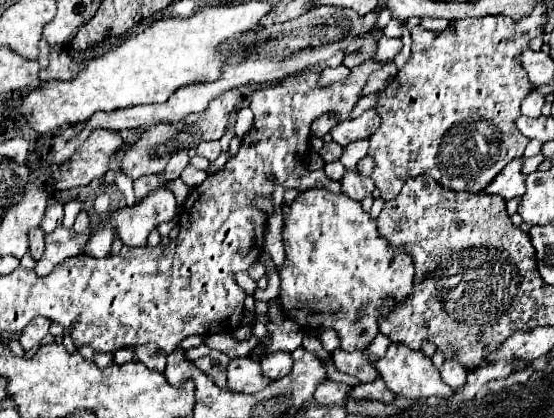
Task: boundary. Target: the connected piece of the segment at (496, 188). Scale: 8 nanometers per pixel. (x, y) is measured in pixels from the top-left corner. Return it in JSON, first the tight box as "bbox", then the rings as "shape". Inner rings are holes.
{"bbox":[484,159,526,199],"shape":[[[514,159],[512,163],[506,165],[506,169],[502,169],[502,173],[498,173],[498,177],[494,177],[494,181],[484,189],[484,193],[500,195],[504,199],[522,197],[526,189],[524,187],[526,177],[520,173],[520,169],[522,169],[522,159]]]}

